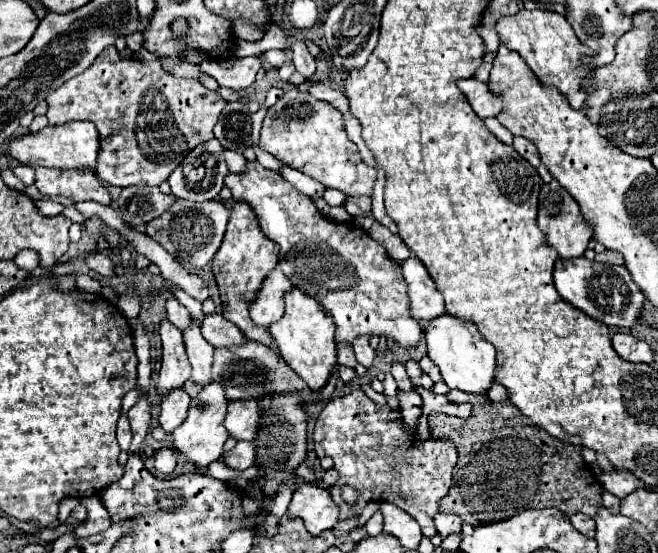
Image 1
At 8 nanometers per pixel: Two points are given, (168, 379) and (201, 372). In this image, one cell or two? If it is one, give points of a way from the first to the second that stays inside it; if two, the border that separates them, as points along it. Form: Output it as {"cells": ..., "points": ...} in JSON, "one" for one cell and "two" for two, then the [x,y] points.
{"cells":"two","points":[[183,332],[185,350],[191,365],[191,379]]}

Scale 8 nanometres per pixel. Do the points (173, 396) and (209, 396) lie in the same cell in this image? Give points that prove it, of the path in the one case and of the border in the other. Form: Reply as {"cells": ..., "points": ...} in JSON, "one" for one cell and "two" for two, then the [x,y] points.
{"cells":"two","points":[[171,434],[174,432],[174,429],[176,429],[176,427],[182,425],[182,423],[184,423],[184,421],[186,420],[191,405],[191,398]]}

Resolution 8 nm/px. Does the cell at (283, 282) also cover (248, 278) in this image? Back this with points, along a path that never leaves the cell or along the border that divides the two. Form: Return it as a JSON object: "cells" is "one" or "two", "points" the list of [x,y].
{"cells":"two","points":[[268,329],[258,327],[252,321],[249,314],[249,304],[251,304],[252,299],[255,299],[256,293],[260,290],[268,273],[277,266]]}

